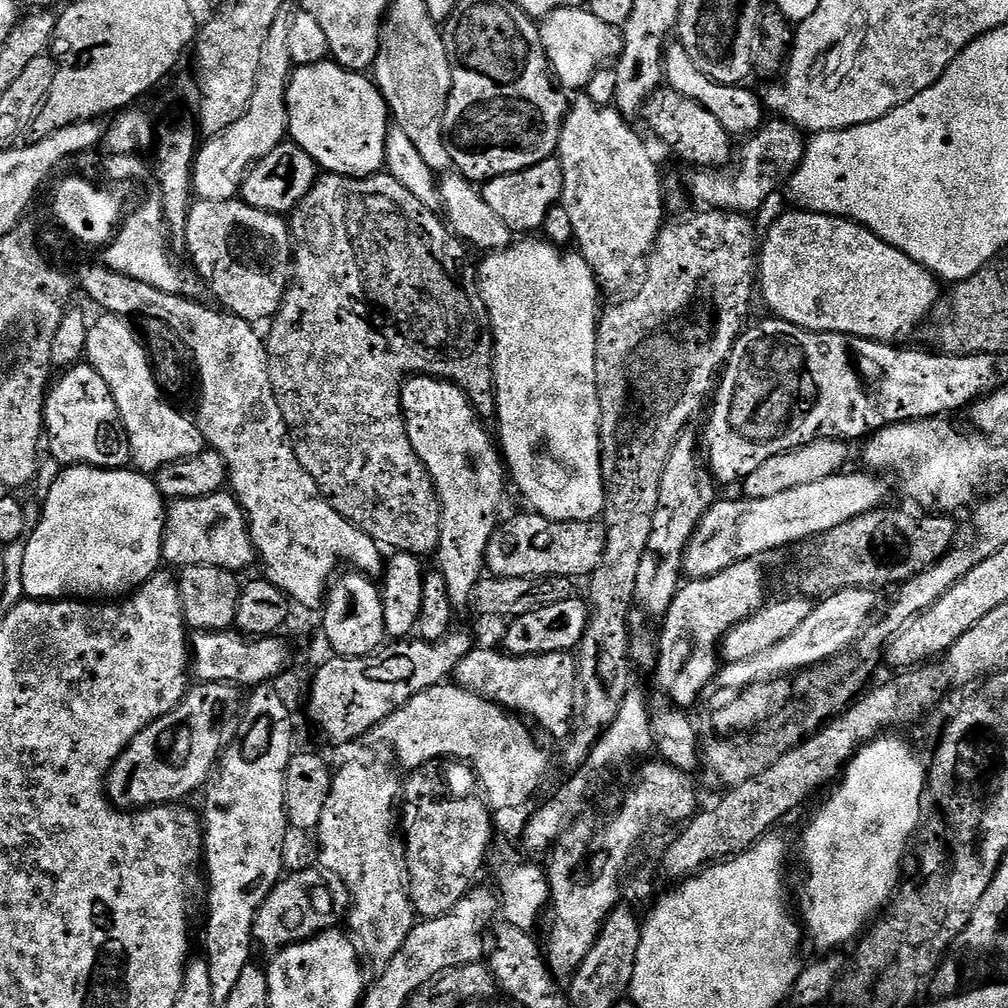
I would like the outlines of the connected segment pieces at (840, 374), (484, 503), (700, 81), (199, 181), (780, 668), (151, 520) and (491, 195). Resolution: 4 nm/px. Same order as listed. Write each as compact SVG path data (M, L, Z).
M767 318L768 320L764 320L761 324L753 323L751 327L747 330L741 332L739 338L736 340L736 344L732 347L732 352L728 355L728 362L724 365L722 369L722 375L718 380L718 387L715 389L714 397L716 396L716 402L712 406L712 417L708 420L708 429L705 430L704 436L708 439L708 448L712 451L712 460L710 456L710 468L714 473L715 479L719 481L721 485L724 484L732 484L737 480L737 482L743 482L748 475L753 474L754 470L757 470L758 466L762 465L762 462L766 462L767 459L774 458L775 455L782 455L784 452L794 451L798 447L802 447L804 444L810 443L812 440L818 439L826 439L826 440L841 440L845 442L853 442L852 440L858 440L862 436L863 438L871 437L873 434L880 431L881 428L889 428L891 424L904 424L908 420L931 420L933 418L944 418L949 414L948 412L956 412L959 408L967 409L969 406L976 404L981 398L988 396L989 394L995 392L998 388L1001 387L1002 381L1004 379L1004 372L1000 369L1000 360L1001 357L999 355L993 354L991 352L987 352L986 354L974 354L973 356L946 356L935 350L929 350L929 352L923 352L920 348L900 348L904 346L897 346L892 342L877 342L874 340L864 340L861 336L843 336L842 334L838 334L837 332L811 332L810 330L806 330L805 328L799 328L798 326L794 326L790 322L786 322L785 320L778 320L775 318Z
M413 374L404 382L400 391L400 405L404 411L404 421L408 427L408 437L412 449L428 469L436 486L436 496L440 499L440 546L434 553L438 571L446 578L446 590L450 590L453 609L460 610L473 603L476 587L486 576L486 561L490 538L501 523L500 507L504 504L504 480L506 484L506 464L502 459L497 441L484 429L485 421L473 406L464 391L450 380L438 376Z
M679 42L669 43L664 50L664 73L669 89L700 103L706 110L714 114L715 118L718 118L731 137L744 138L749 134L759 133L765 127L766 109L763 99L757 93L755 96L748 86L723 84L710 78L700 69L698 62L694 62L694 58L690 58L690 54L686 54L686 46L682 46Z
M282 14L274 22L270 38L266 38L266 50L250 110L246 110L246 114L242 114L242 118L238 118L230 130L220 136L205 139L199 145L191 178L191 187L199 199L230 200L239 197L240 185L244 183L248 169L266 158L270 150L285 143L288 136L288 82L294 71L288 49L289 38L290 20Z
M843 588L841 592L831 592L813 607L810 618L806 618L806 622L802 622L802 626L798 626L790 638L778 642L778 646L772 646L770 650L764 650L758 654L758 658L725 663L718 673L718 684L731 690L743 690L762 680L775 680L788 674L784 672L794 672L798 668L812 670L817 664L849 651L873 619L876 596L875 591L863 588Z
M77 464L68 466L63 469L64 472L52 485L48 488L48 497L44 500L44 513L40 516L40 521L35 521L34 527L31 529L30 535L26 540L26 558L22 566L22 586L24 587L24 595L30 600L62 600L65 598L123 598L136 589L142 587L151 576L161 567L162 557L164 554L164 521L166 519L166 497L158 490L155 479L151 475L145 474L139 470L133 470L131 467L123 468L93 468L91 464Z
M559 159L543 160L526 170L518 170L514 174L502 174L498 178L487 181L482 191L486 203L506 226L516 234L532 234L543 229L546 214L550 208L561 203L563 194L563 167Z

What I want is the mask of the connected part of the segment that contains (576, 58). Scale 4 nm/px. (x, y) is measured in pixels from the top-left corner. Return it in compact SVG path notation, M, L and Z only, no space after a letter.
M587 7L559 8L539 21L542 46L546 50L548 65L561 88L573 90L587 89L590 78L599 68L611 65L619 57L624 46L621 29L594 18Z

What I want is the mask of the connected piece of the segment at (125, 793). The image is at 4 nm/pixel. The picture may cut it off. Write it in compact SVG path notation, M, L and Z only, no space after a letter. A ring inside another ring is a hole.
M195 683L170 714L163 715L140 731L112 764L106 777L109 800L121 810L179 803L192 792L203 789L223 753L217 730L228 724L239 689L226 683Z

